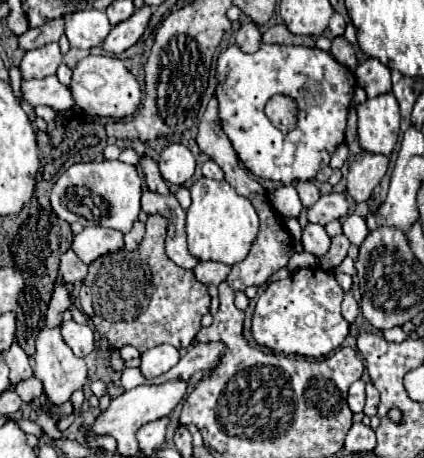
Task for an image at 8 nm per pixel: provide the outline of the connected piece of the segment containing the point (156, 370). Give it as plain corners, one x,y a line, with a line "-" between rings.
161,344
141,354
141,370
147,378
155,378
165,374
179,362
179,350
171,344

